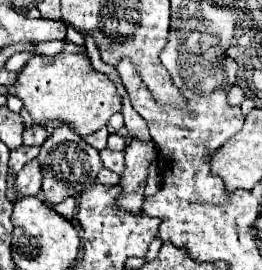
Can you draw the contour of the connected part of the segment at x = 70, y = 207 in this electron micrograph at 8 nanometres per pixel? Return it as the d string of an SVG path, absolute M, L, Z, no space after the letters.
M68 197L66 201L58 203L58 205L52 205L54 211L60 211L60 215L64 215L66 219L74 219L74 213L76 213L76 197Z

